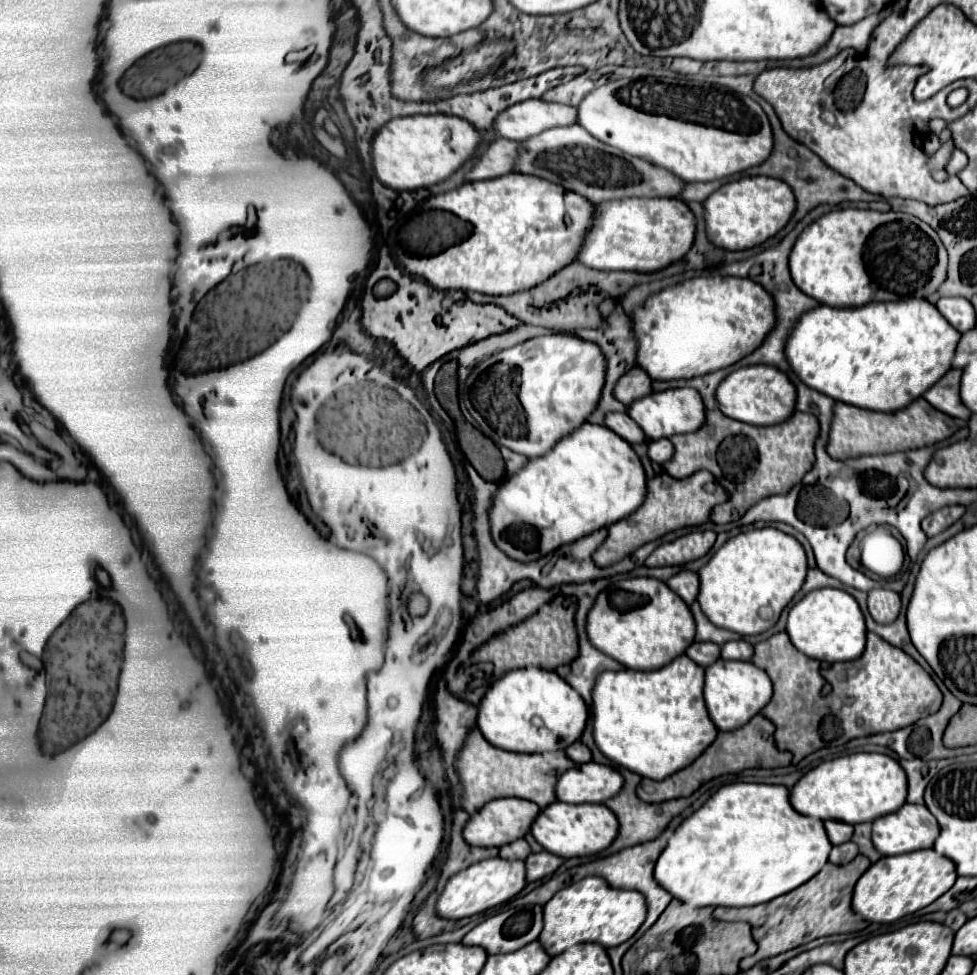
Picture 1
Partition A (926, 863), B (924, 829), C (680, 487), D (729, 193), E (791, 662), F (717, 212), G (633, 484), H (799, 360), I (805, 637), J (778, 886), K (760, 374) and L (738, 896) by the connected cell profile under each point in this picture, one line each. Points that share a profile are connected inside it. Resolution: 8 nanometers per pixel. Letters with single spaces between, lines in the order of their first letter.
A
B
C
D F
E
G
H
I
J L
K

